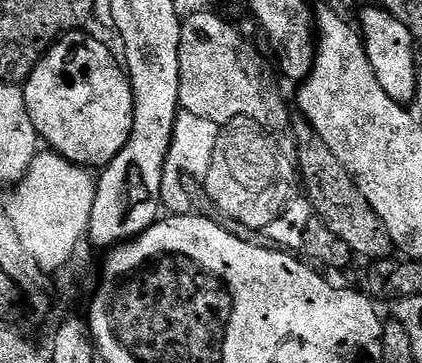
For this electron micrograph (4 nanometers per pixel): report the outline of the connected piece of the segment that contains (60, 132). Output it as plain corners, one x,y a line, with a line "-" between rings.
79,30
60,36
40,58
40,63
30,73
22,90
24,104
30,113
30,121
34,121
37,136
43,142
45,139
53,152
79,167
103,169
123,149
132,132
132,85
118,59
116,64
111,49
84,34
83,30

